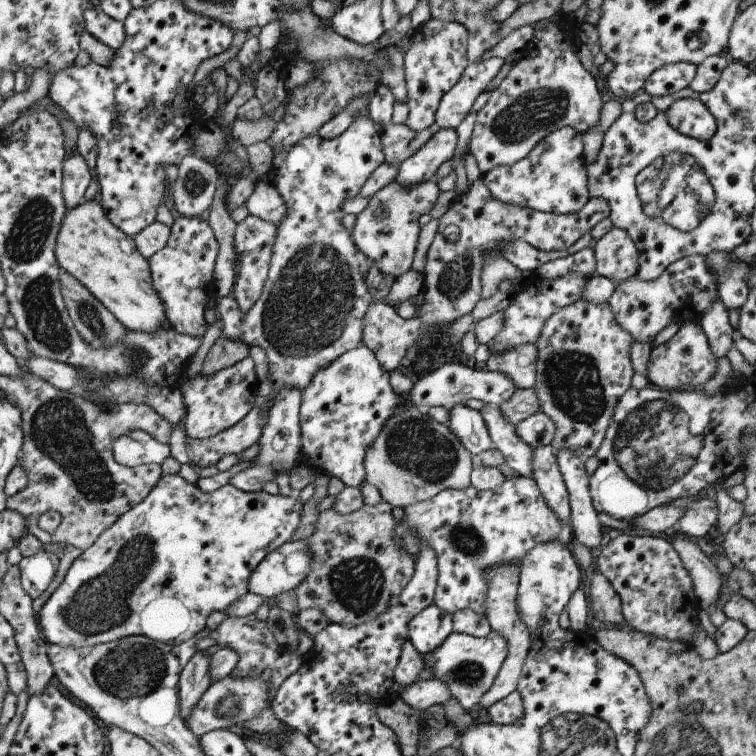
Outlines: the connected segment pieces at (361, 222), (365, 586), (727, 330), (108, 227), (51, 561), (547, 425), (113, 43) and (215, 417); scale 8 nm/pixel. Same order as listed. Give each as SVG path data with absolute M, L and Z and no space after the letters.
M397 180L389 182L387 186L379 188L373 196L370 196L370 202L364 210L355 215L355 223L349 234L351 242L367 258L369 264L377 266L375 268L377 272L397 280L401 274L410 269L420 230L417 220L433 208L439 192L436 182L431 180L419 182L409 188L397 184Z
M382 500L375 505L364 504L351 514L337 514L330 508L318 514L313 533L305 538L311 554L311 568L303 582L299 582L293 590L297 611L317 608L327 618L328 623L359 626L375 620L397 600L413 574L414 559L394 542L391 510L390 504Z
M719 298L703 310L698 323L705 333L711 354L716 359L723 358L733 343L733 329L727 320L727 310Z
M96 198L83 200L62 214L54 244L55 260L103 304L125 330L155 332L167 326L165 309L151 286L149 263L135 248L134 240L107 220Z
M39 551L30 557L21 557L18 564L21 588L34 597L49 586L57 568L59 557Z
M537 411L518 421L513 425L513 430L515 430L515 436L519 436L519 440L523 444L536 449L550 444L553 434L555 434L555 424L553 424L552 418Z
M99 8L85 9L82 14L84 30L93 38L96 38L107 48L117 50L123 46L125 32L123 32L122 21L113 20L106 14L103 14Z
M248 356L227 368L223 368L223 370L217 370L212 376L198 374L192 379L184 377L179 389L185 408L185 420L183 420L185 436L187 438L206 439L207 437L214 437L215 434L223 429L235 426L253 408L255 404L255 388L255 366Z

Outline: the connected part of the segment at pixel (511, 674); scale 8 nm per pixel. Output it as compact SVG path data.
M501 564L497 568L487 570L485 576L483 576L483 578L486 578L485 598L483 598L483 606L485 606L484 615L490 629L493 632L497 632L497 634L501 634L507 641L507 652L501 668L499 668L495 680L493 680L493 684L487 688L487 692L483 692L483 698L479 700L481 708L489 708L493 702L501 700L501 698L516 690L525 657L529 652L529 633L527 632L527 628L523 626L523 622L521 622L521 618L517 614L517 608L515 608L518 574L518 564L515 564L515 566L513 564Z

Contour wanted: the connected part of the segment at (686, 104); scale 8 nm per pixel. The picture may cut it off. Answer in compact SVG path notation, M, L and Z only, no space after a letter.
M691 97L677 99L665 110L667 124L683 136L706 141L715 132L716 124L706 106Z

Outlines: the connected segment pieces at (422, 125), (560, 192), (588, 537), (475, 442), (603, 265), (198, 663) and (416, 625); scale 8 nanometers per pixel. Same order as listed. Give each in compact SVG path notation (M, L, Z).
M430 18L416 27L404 52L408 114L403 124L410 130L421 131L433 124L434 112L441 97L451 90L469 63L466 57L467 41L467 30L459 22L443 22Z
M558 128L555 132L547 134L531 148L531 152L516 160L511 166L492 168L482 175L481 182L488 188L491 198L507 204L507 206L523 206L523 208L536 209L543 213L555 213L559 215L575 214L587 204L587 174L583 170L583 143L581 134L574 128Z
M558 450L555 456L568 494L572 542L579 542L588 549L595 548L602 539L601 525L589 496L584 461L573 456L569 450Z
M465 401L449 410L449 420L446 425L471 457L492 446L487 426L485 426L481 414L478 409L465 406Z
M613 226L601 238L592 241L595 274L614 282L627 280L638 271L638 252L623 230Z
M210 650L196 651L179 673L179 716L185 720L195 702L202 698L203 692L211 682L209 670Z
M431 603L407 622L407 636L420 654L431 654L452 632L452 615Z

